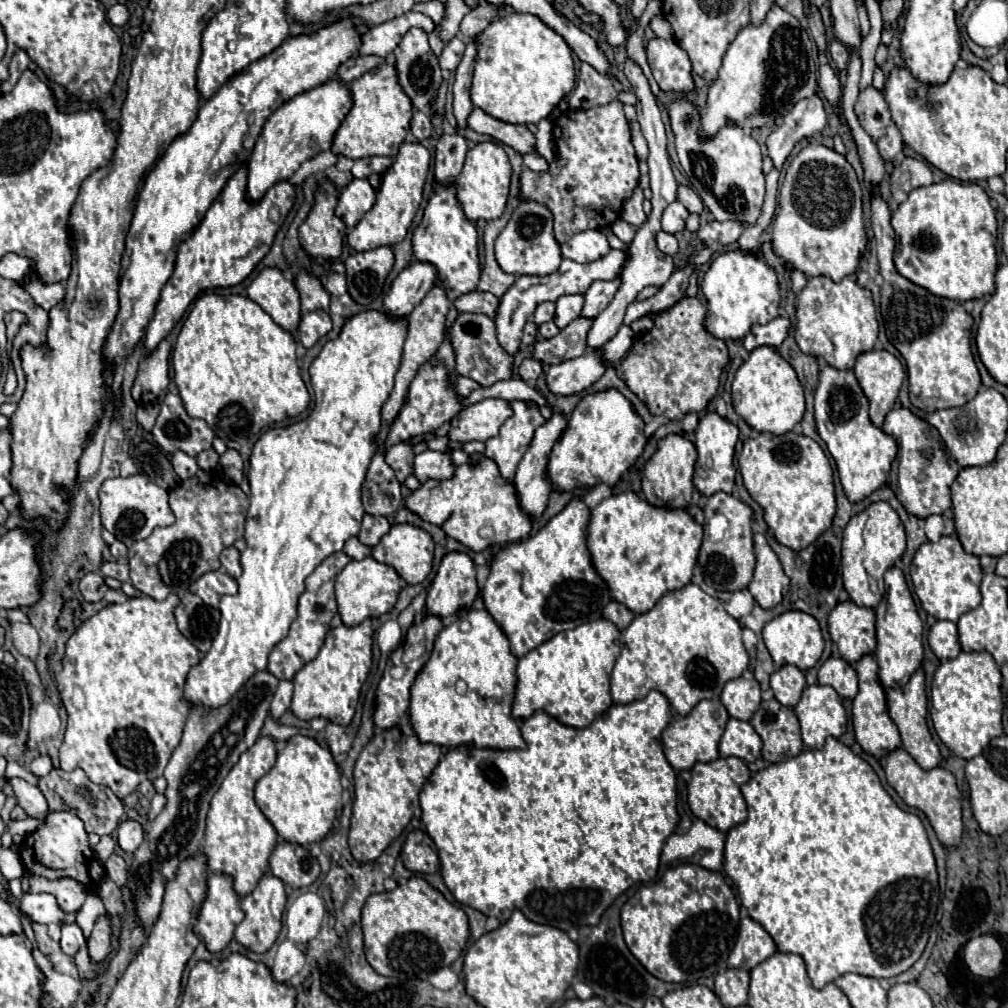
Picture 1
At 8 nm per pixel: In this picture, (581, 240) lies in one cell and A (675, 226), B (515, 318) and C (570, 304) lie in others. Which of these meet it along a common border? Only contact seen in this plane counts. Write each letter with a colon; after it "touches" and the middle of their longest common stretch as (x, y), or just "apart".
A: apart
B: touches (586, 262)
C: apart

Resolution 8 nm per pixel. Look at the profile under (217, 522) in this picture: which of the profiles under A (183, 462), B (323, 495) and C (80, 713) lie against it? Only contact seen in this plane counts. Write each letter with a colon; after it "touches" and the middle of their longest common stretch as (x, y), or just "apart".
A: touches (191, 476)
B: touches (245, 516)
C: touches (159, 600)

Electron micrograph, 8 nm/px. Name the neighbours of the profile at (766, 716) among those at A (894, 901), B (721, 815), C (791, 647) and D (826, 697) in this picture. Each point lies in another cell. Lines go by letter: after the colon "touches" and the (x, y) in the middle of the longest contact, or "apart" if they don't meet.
A: touches (786, 759)
B: apart
C: apart
D: touches (799, 727)

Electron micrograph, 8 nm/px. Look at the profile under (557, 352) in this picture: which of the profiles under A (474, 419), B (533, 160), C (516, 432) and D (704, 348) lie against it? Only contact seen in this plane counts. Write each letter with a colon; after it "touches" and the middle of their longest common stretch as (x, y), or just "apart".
A: apart
B: apart
C: apart
D: apart

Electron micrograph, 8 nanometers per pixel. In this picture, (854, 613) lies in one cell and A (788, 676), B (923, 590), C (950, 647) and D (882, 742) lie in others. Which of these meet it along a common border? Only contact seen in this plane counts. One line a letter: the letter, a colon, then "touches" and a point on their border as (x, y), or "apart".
A: apart
B: apart
C: apart
D: touches (862, 657)

